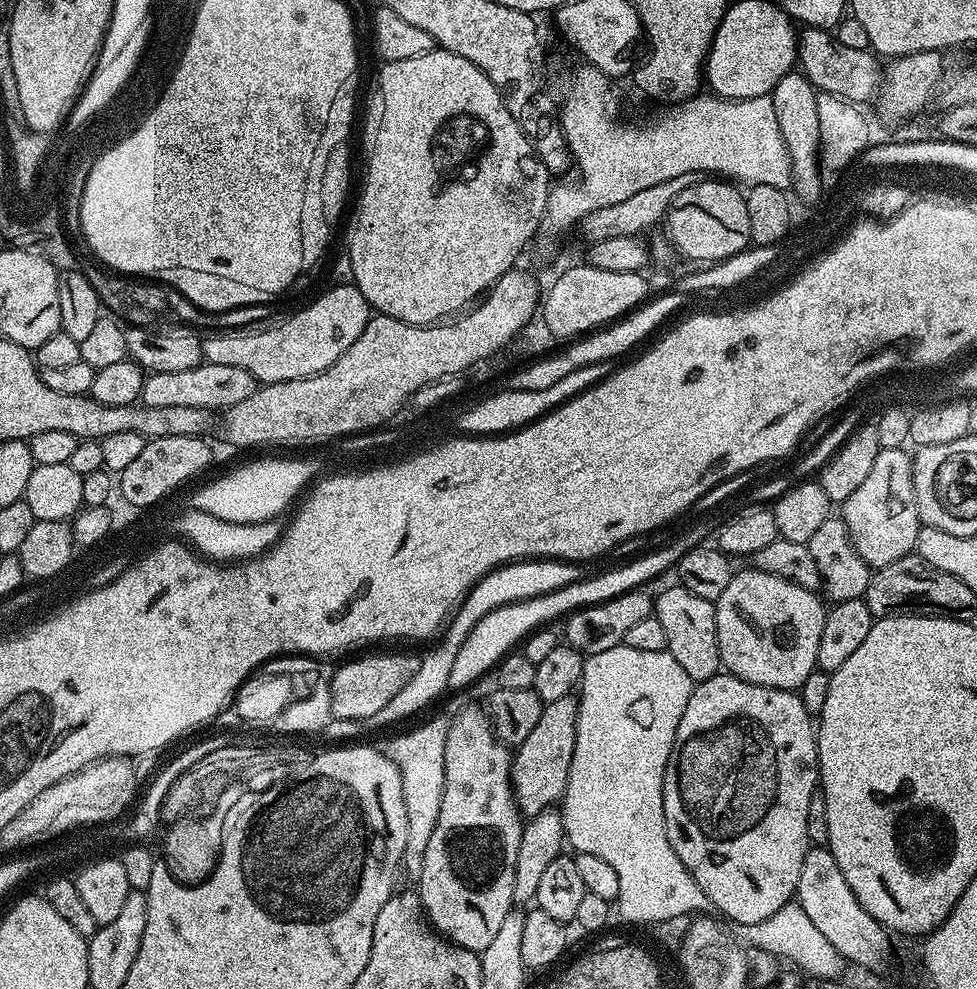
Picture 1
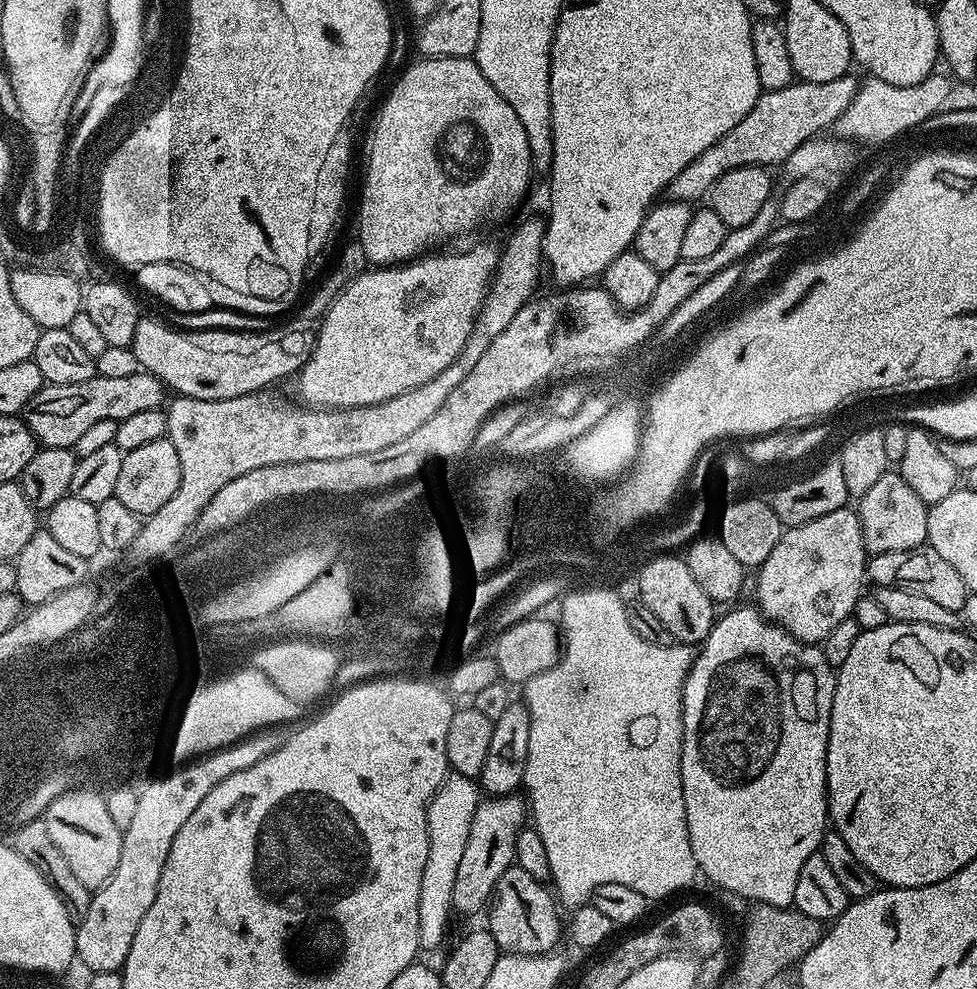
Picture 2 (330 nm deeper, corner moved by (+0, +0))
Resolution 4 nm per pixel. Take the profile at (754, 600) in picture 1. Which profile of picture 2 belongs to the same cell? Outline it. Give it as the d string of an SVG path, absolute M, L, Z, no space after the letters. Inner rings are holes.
M845 506L830 514L822 514L822 518L814 518L814 522L799 524L781 531L778 546L770 550L770 558L761 564L756 576L756 600L761 613L773 624L785 628L795 640L804 644L819 645L838 626L838 622L851 617L854 606L865 591L866 569L870 553L864 548L862 526L859 511Z

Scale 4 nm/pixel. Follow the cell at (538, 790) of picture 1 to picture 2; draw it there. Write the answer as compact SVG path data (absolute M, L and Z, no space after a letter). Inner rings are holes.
M523 795L488 796L481 799L474 810L474 822L470 822L470 838L466 838L466 851L462 854L462 862L458 865L458 874L454 881L453 913L472 916L475 912L483 913L489 907L496 890L498 878L506 874L508 868L513 867L516 858L516 839L526 827L526 800Z

